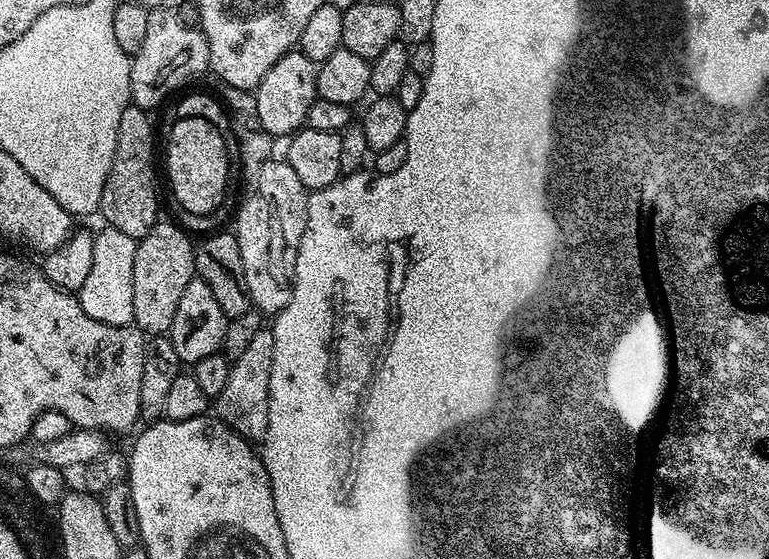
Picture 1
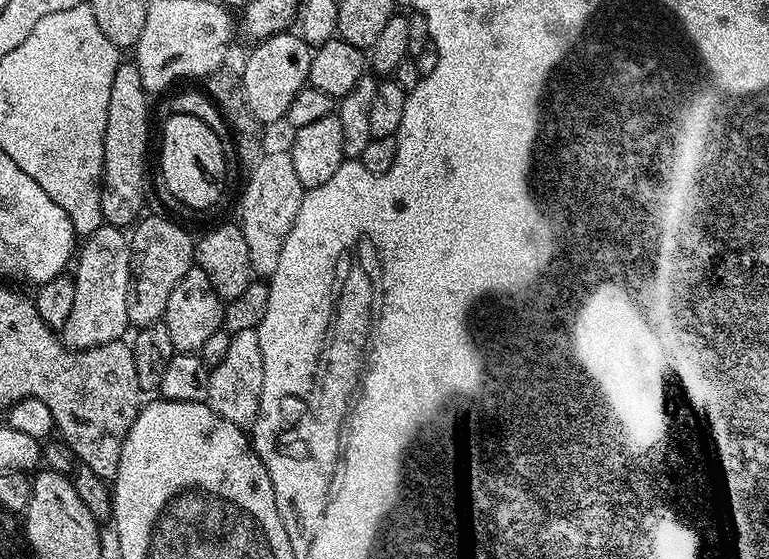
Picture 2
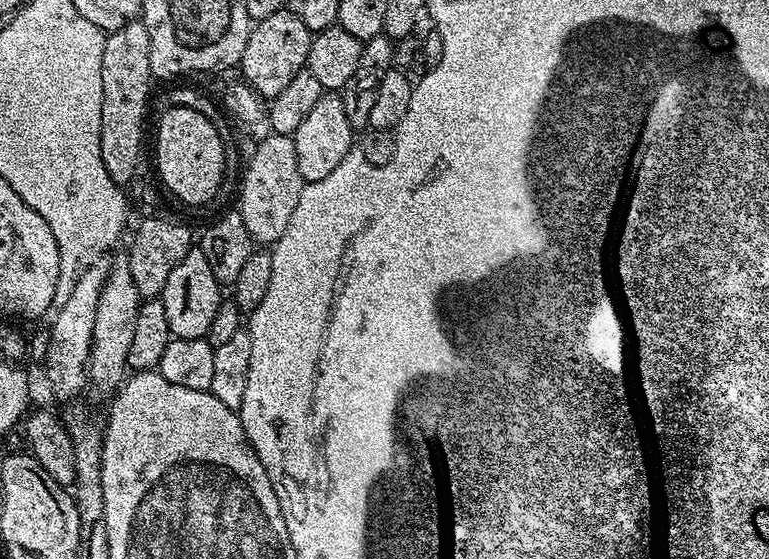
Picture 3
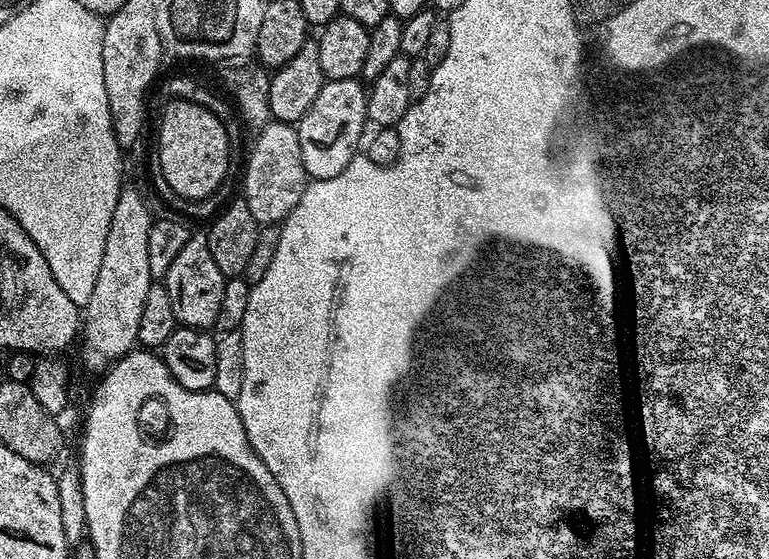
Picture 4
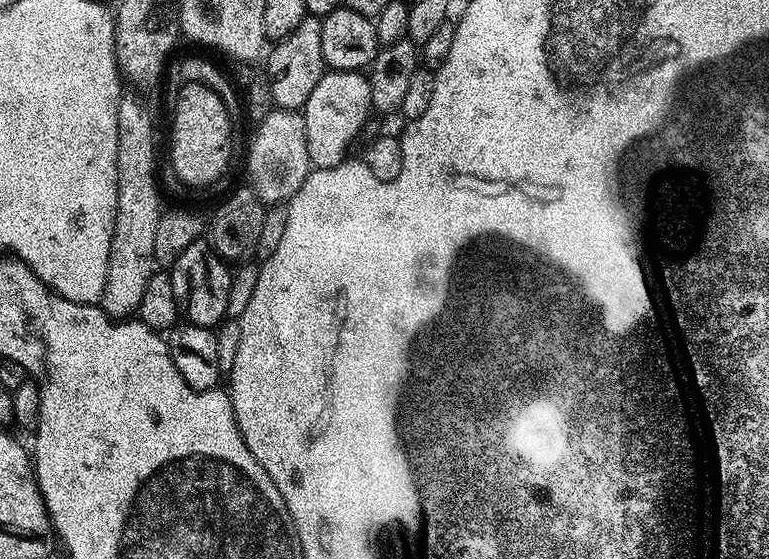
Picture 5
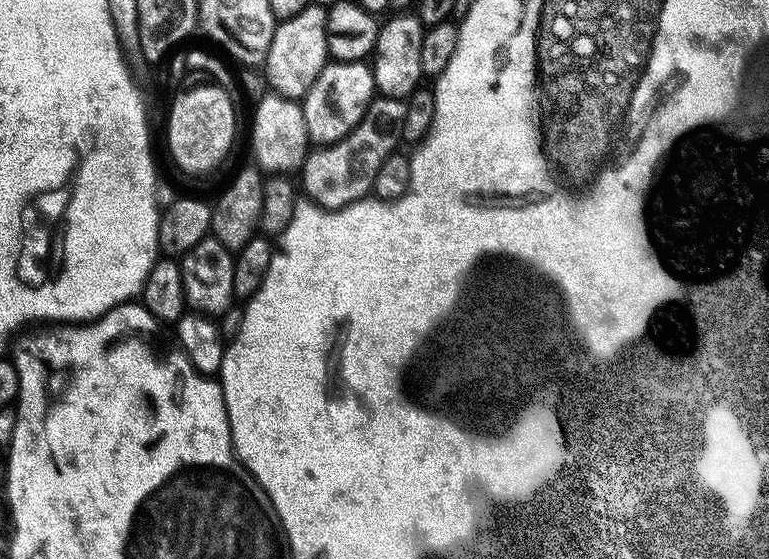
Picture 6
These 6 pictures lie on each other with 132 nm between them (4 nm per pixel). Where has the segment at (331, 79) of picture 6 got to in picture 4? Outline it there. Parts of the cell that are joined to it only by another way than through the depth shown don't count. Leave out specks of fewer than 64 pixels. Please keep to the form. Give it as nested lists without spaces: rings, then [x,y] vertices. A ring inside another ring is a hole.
[[[359,79],[328,80],[324,83],[322,90],[318,90],[318,98],[314,98],[310,110],[306,110],[306,114],[298,122],[296,128],[298,142],[302,150],[302,166],[309,178],[312,180],[334,178],[338,174],[342,174],[342,170],[346,170],[346,166],[350,166],[352,160],[357,159],[356,147],[358,149],[361,147],[366,136],[366,132],[364,134],[364,124],[366,125],[367,115],[368,93],[365,85]]]

